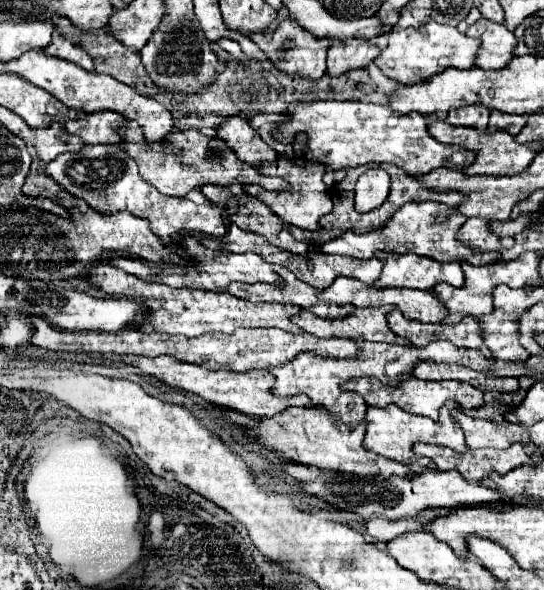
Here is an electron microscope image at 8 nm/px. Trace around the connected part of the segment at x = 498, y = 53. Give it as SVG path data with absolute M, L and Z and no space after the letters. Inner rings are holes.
M481 17L467 29L467 35L481 39L481 51L477 53L477 67L481 69L503 69L513 59L517 37L505 25L491 23Z

